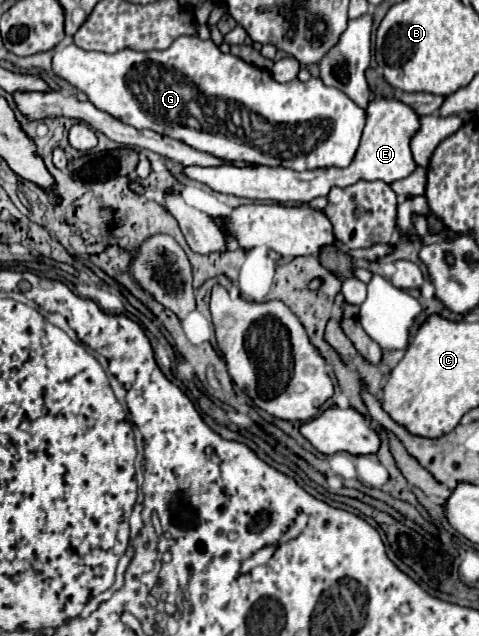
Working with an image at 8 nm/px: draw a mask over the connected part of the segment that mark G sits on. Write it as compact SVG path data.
M180 36L176 38L170 48L166 50L148 50L148 52L136 52L136 50L120 50L116 54L104 54L104 52L86 52L82 48L76 48L76 44L60 44L54 50L54 58L52 58L52 68L54 74L64 78L66 82L70 82L72 86L76 86L76 90L84 92L88 96L88 100L100 108L102 112L114 116L116 120L134 126L134 128L148 128L154 130L158 134L170 136L174 140L180 140L196 150L214 154L218 158L224 160L246 160L246 162L254 162L254 164L262 164L262 166L284 166L284 168L292 168L292 170L312 170L312 168L324 168L324 166L340 166L346 168L354 156L356 150L360 146L360 138L362 138L362 130L366 124L366 110L360 108L358 104L354 104L352 100L348 100L348 96L344 96L344 92L340 92L338 88L330 88L324 86L324 82L320 78L310 78L308 82L300 82L298 78L294 78L292 82L276 82L272 78L272 74L268 70L262 70L254 64L244 62L242 58L234 56L234 54L224 54L220 52L220 48L212 42L212 40L202 40L198 36Z

